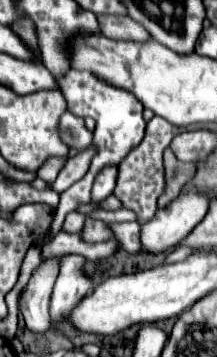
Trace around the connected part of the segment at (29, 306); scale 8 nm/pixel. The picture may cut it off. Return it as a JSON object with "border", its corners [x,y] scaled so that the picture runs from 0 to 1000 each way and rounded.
{"border":[[[221,723],[184,751],[157,756],[120,812],[83,835],[83,863],[120,896],[120,919],[157,936],[203,936],[230,919],[221,846],[240,824],[240,801],[267,768],[267,723]]]}

